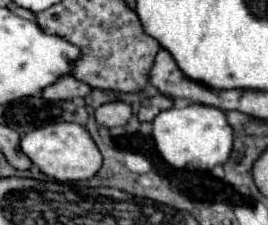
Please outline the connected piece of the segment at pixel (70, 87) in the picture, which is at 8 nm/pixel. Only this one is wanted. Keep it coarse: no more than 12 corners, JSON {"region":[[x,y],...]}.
{"region":[[65,74],[43,90],[45,100],[83,98],[89,84]]}

